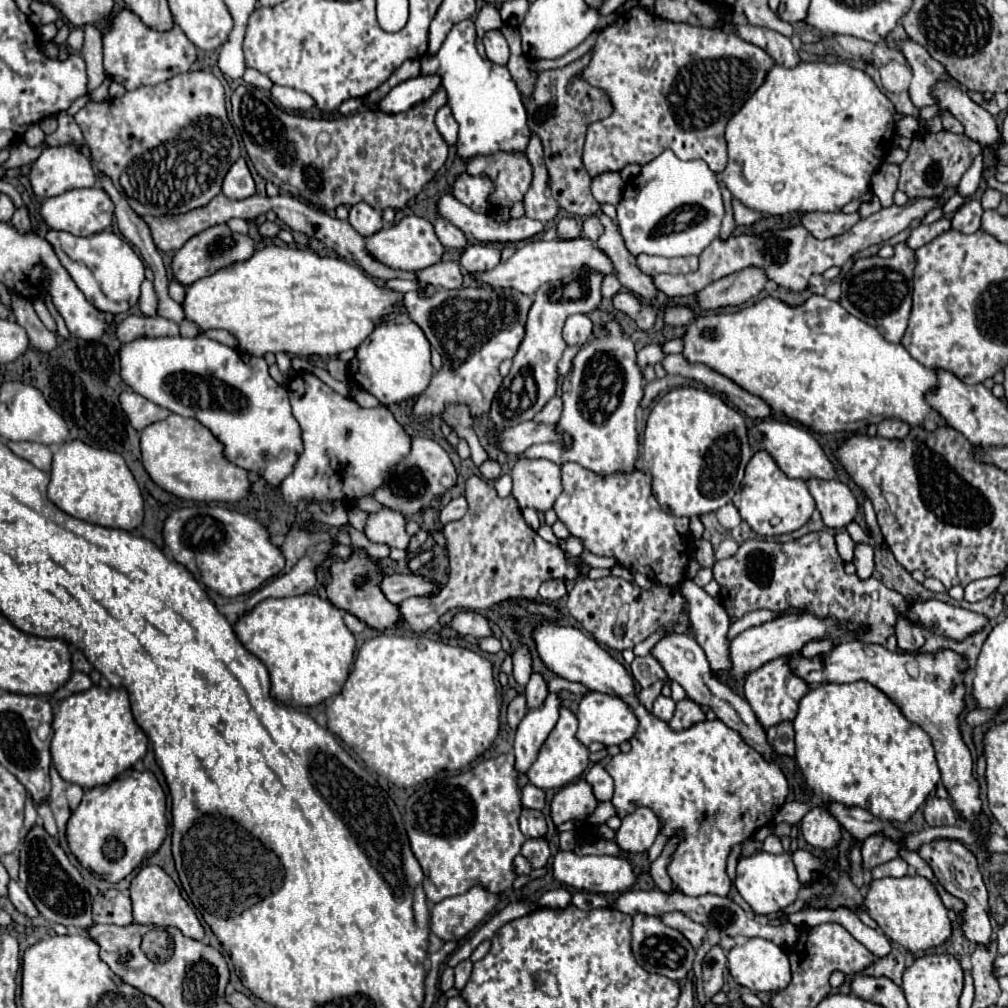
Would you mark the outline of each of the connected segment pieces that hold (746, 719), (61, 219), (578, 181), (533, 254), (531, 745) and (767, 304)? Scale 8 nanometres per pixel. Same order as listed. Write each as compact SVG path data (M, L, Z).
M666 634L664 638L660 638L654 648L650 650L650 654L660 662L660 666L664 668L664 672L668 674L670 680L678 682L690 700L694 700L696 704L706 704L714 710L714 714L730 728L734 728L736 732L740 732L740 736L758 752L762 752L762 756L766 756L768 760L774 758L776 754L770 752L770 746L766 744L766 734L764 728L758 724L752 708L746 704L744 698L740 698L728 684L722 684L720 680L716 680L710 672L710 664L706 660L704 650L700 648L700 644L688 636L688 634Z
M102 188L70 190L70 192L64 192L62 196L48 198L42 204L40 214L42 214L44 222L48 224L48 228L66 230L66 232L72 232L76 236L92 236L96 232L106 230L112 224L112 218L114 218L114 202L110 200L110 196Z
M592 50L564 68L542 72L526 104L528 126L534 134L540 136L544 146L544 160L550 174L552 196L566 212L578 216L592 216L600 210L600 204L590 192L592 178L582 164L582 144L588 124L610 114L610 100L606 100L606 94L598 92L598 88L592 88L582 78L582 70L588 66L590 56Z
M580 236L580 238L572 238L572 240L562 240L562 238L554 238L552 242L544 242L544 240L536 240L536 242L528 242L524 244L520 250L516 250L516 254L498 264L494 270L484 272L484 274L474 274L478 278L478 282L496 286L496 288L514 288L520 290L528 296L534 296L534 292L552 280L562 280L564 276L568 276L570 272L588 266L594 272L602 272L602 274L616 274L612 260L596 246L594 240Z
M548 694L546 704L542 708L530 710L520 726L516 728L516 738L514 738L514 756L516 756L516 772L518 772L518 788L528 784L528 768L534 764L538 758L538 750L552 732L556 720L558 720L558 708L560 700L556 694Z
M628 290L618 292L612 304L616 310L628 314L632 320L640 310L648 310L652 314L664 310L664 324L672 328L682 324L686 326L686 332L682 336L682 354L690 364L706 364L718 374L734 380L746 392L762 398L772 408L772 412L784 414L818 432L860 432L868 424L878 424L886 416L906 420L910 426L922 426L926 430L934 430L936 426L946 424L942 416L938 416L938 412L934 412L924 402L924 394L936 384L934 372L918 364L902 344L886 342L876 328L854 318L838 302L828 300L820 294L812 294L800 306L788 306L774 296L766 296L760 302L732 314L702 316L698 316L692 306L656 308L652 304L644 304L642 298L634 296Z

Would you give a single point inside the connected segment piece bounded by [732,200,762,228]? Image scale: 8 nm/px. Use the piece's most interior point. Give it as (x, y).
(744, 216)

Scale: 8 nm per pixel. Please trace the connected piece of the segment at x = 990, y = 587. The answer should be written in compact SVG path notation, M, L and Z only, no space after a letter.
M996 574L996 576L988 576L988 578L982 578L982 580L975 580L970 582L965 589L965 599L968 602L978 602L978 600L984 600L988 598L996 588L998 584L1006 578L1006 574Z

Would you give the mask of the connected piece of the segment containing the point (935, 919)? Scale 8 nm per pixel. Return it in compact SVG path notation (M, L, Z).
M924 876L872 880L864 906L884 934L910 952L924 952L944 944L952 936L952 922L936 886Z

